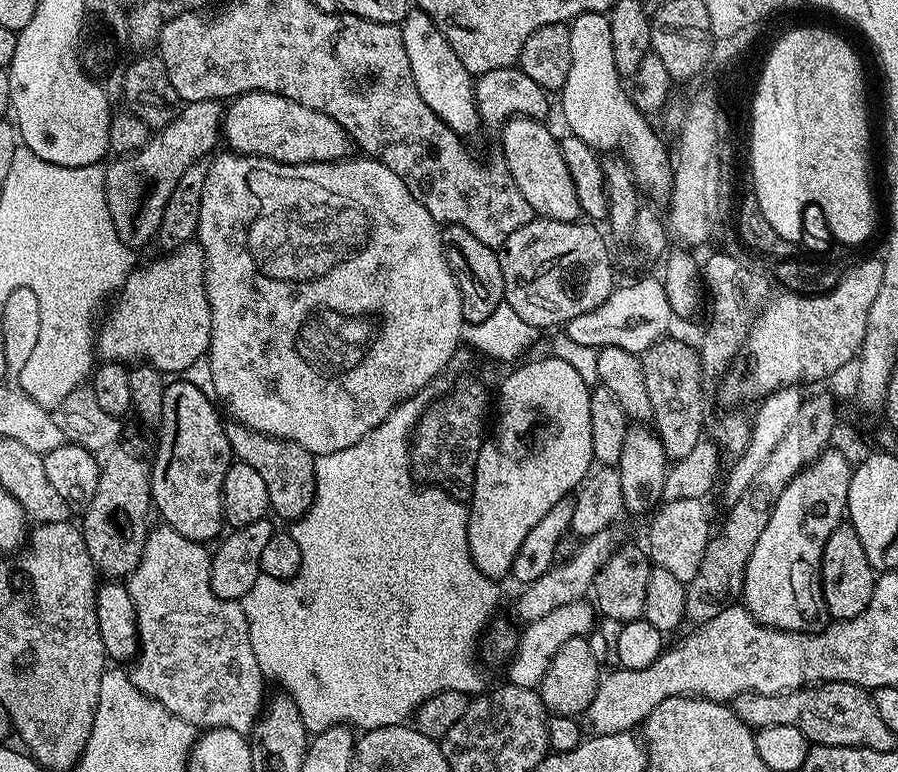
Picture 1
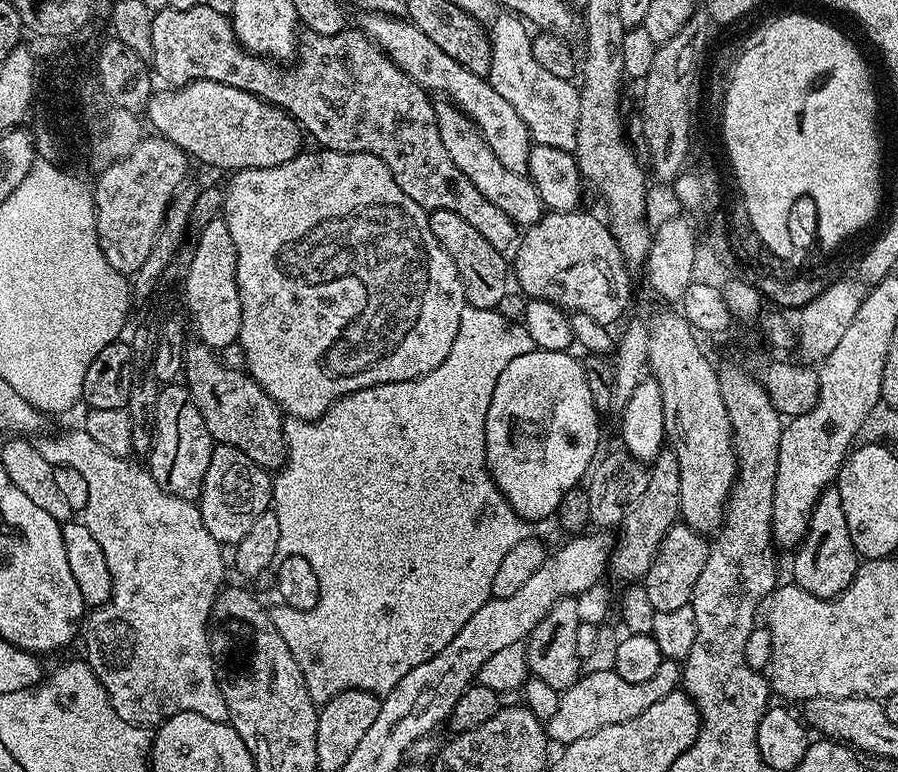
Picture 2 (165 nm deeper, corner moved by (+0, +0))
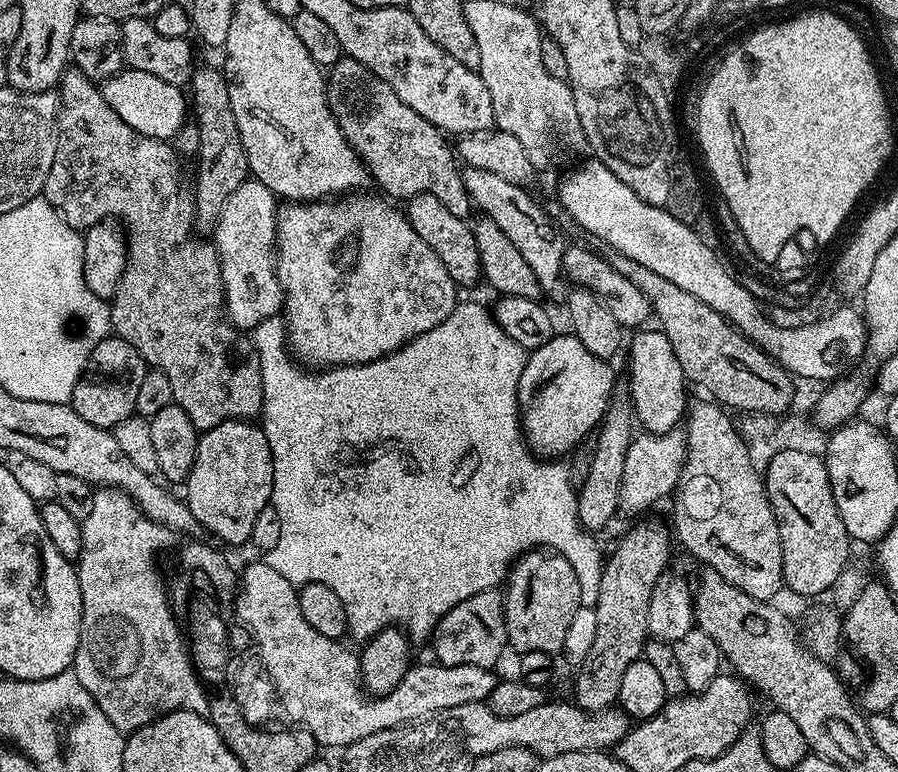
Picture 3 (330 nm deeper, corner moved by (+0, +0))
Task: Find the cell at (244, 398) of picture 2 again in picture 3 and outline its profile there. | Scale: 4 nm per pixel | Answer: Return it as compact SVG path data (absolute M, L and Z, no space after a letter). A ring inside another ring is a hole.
M74 66L69 67L65 71L64 75L61 76L58 85L58 107L56 110L56 153L54 154L54 166L50 166L50 174L46 174L46 182L44 183L44 190L42 193L43 199L50 202L50 206L54 206L54 210L60 213L61 218L69 224L70 227L77 230L87 230L94 225L101 222L107 221L109 218L116 218L112 216L121 216L124 219L124 224L122 223L123 231L126 233L126 239L128 242L128 261L126 262L126 270L122 270L122 278L118 282L116 287L116 292L113 294L110 307L112 309L112 330L115 335L121 336L126 342L130 342L134 345L137 350L142 354L145 365L149 369L166 374L166 378L170 382L170 390L172 391L172 403L176 404L182 410L186 410L186 414L190 418L190 422L194 422L197 433L203 434L211 430L214 426L218 426L222 422L227 420L252 420L256 418L256 415L261 415L264 412L264 395L262 394L262 374L260 373L260 363L258 362L258 354L256 353L256 347L252 344L251 339L241 329L234 327L231 320L228 319L224 311L224 287L222 286L222 270L220 269L220 259L216 253L215 243L209 242L208 244L204 240L199 240L198 237L192 233L194 231L193 220L195 218L195 202L193 200L193 193L190 191L189 185L186 183L184 185L184 176L180 173L180 160L181 157L178 155L175 148L172 147L171 143L167 140L159 140L158 138L150 138L146 134L138 134L138 130L134 130L130 126L126 126L126 122L122 122L122 118L118 118L118 114L114 114L114 110L110 110L110 106L106 103L106 98L104 97L103 91L98 87L97 81L92 80L86 74L82 74Z

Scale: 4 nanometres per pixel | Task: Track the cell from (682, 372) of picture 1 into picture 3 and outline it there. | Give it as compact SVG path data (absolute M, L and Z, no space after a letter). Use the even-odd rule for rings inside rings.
M648 520L645 524L636 524L616 544L616 549L604 561L602 582L598 586L598 602L595 606L597 614L597 630L595 631L594 644L585 660L578 665L580 672L576 676L576 696L574 703L586 712L602 712L611 708L619 698L622 686L622 674L629 669L630 664L641 659L644 654L644 644L650 639L646 614L650 614L650 598L654 594L654 586L658 578L665 575L668 559L672 556L674 536L667 523L659 524L658 521Z

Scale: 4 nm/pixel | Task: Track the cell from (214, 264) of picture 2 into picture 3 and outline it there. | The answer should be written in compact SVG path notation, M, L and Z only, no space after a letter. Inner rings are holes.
M247 178L222 206L214 229L222 270L224 311L234 327L251 330L284 307L284 288L276 277L276 214L278 198L262 182Z

